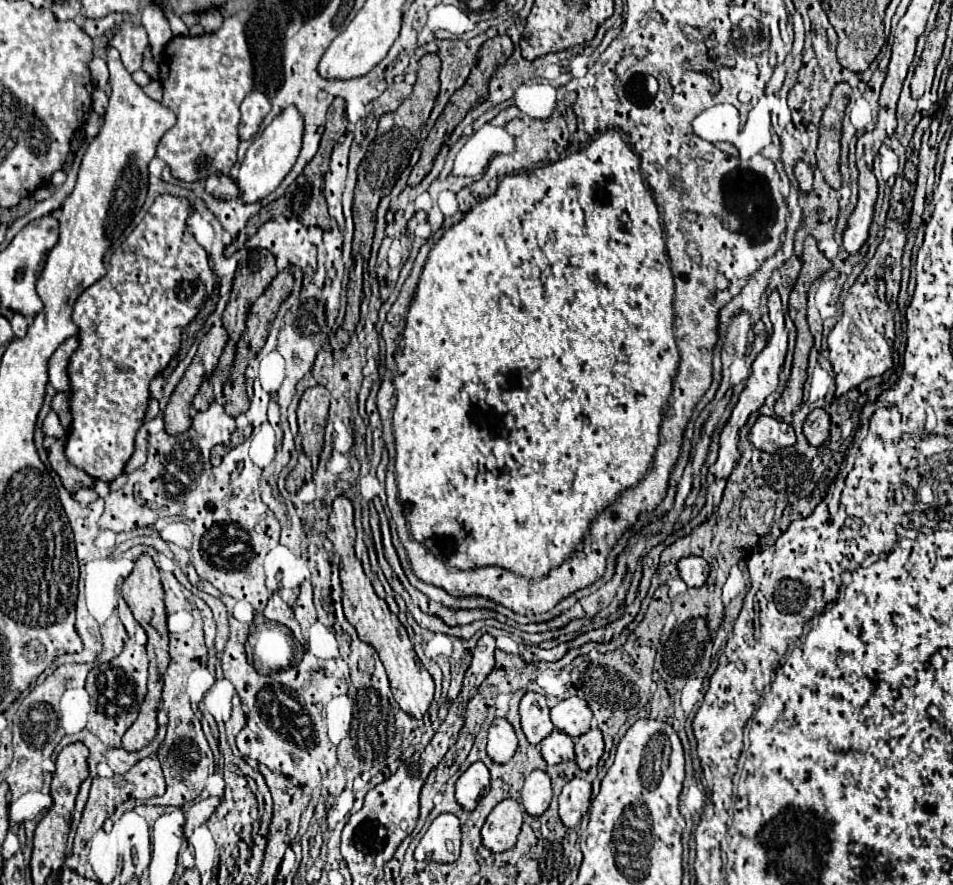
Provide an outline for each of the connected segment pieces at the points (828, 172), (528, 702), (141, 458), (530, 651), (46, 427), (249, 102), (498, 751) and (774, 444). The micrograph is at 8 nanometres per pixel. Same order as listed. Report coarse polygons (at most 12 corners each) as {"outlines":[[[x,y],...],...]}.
{"outlines":[[[851,85],[833,89],[819,125],[817,169],[841,187],[839,139]],[[525,693],[521,729],[531,745],[553,731],[547,701]],[[137,445],[125,473],[133,473],[145,463],[147,445]],[[575,641],[553,649],[523,647],[521,659],[527,663],[559,661],[569,649],[579,647]],[[49,411],[43,421],[43,435],[63,439],[65,429],[59,417]],[[253,91],[241,103],[239,137],[251,139],[265,115],[269,99]],[[493,719],[487,755],[507,763],[517,737],[507,719]],[[761,415],[749,439],[775,453],[795,445],[795,431],[783,421]]]}

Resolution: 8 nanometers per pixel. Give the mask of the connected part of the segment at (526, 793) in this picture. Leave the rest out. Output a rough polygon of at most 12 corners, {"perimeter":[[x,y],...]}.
{"perimeter":[[533,771],[523,785],[521,803],[541,817],[551,803],[551,779]]}

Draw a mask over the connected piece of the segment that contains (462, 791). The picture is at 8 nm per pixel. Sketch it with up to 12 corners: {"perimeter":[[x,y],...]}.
{"perimeter":[[477,761],[457,779],[455,799],[475,809],[489,793],[489,769]]}

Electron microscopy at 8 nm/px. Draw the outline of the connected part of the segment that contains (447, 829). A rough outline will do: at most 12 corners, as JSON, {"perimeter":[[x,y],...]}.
{"perimeter":[[451,813],[429,825],[415,861],[453,863],[461,825]]}

